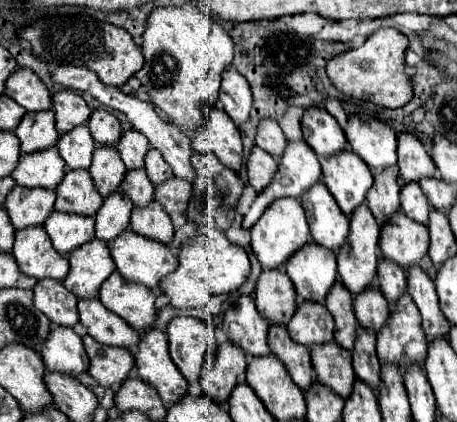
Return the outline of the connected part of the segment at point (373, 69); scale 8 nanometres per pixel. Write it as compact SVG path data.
M378 28L372 36L368 36L364 46L360 46L356 50L348 50L340 56L334 56L328 62L326 72L332 80L332 84L346 96L370 98L378 106L400 108L400 106L408 104L414 96L412 80L404 70L406 68L406 60L404 60L406 50L408 50L408 38L400 30Z

